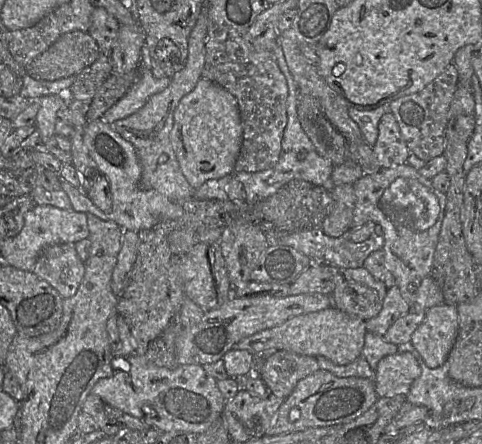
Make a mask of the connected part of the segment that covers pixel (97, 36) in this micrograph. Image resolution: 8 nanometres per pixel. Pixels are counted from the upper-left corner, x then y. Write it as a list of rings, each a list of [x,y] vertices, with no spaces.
[[[94,7],[88,33],[98,45],[101,54],[110,55],[115,45],[120,24],[104,8]]]

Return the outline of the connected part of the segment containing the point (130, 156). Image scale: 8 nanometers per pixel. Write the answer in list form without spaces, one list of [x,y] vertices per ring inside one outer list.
[[[103,119],[93,120],[84,127],[83,142],[90,157],[96,163],[100,173],[110,185],[112,208],[103,212],[97,208],[87,194],[73,187],[67,181],[61,181],[61,187],[68,195],[72,209],[76,212],[90,213],[103,221],[113,221],[123,230],[139,232],[153,227],[161,219],[178,219],[183,215],[181,202],[172,202],[156,190],[139,188],[141,167],[133,145],[111,129]]]

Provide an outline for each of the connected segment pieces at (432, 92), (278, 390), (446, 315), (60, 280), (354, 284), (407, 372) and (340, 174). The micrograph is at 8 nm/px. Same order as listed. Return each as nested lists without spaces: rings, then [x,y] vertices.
[[[451,63],[421,91],[398,98],[389,104],[390,112],[396,118],[409,151],[425,162],[444,154],[448,112],[457,86],[458,71]]]
[[[281,350],[267,354],[258,373],[271,394],[286,399],[299,381],[318,369],[317,358]]]
[[[444,303],[426,311],[410,342],[427,367],[438,368],[446,362],[458,335],[458,324],[454,305]]]
[[[60,243],[45,247],[32,270],[63,299],[75,295],[84,276],[84,263],[79,258],[74,244]]]
[[[324,265],[335,284],[331,294],[334,307],[363,321],[380,312],[388,290],[383,282],[374,278],[363,266],[347,269]]]
[[[409,352],[383,357],[375,370],[375,391],[378,397],[405,391],[420,376],[421,368]]]
[[[277,46],[273,50],[273,55],[277,65],[285,76],[288,86],[288,96],[286,101],[287,124],[281,140],[281,151],[279,158],[273,167],[257,172],[234,172],[235,178],[244,186],[245,201],[248,204],[254,204],[258,201],[264,200],[276,193],[283,185],[287,184],[293,179],[300,179],[315,185],[325,186],[329,192],[335,185],[354,184],[365,174],[365,171],[358,163],[350,158],[347,158],[340,166],[334,167],[329,160],[317,153],[298,120],[298,87],[289,70],[282,48]]]

